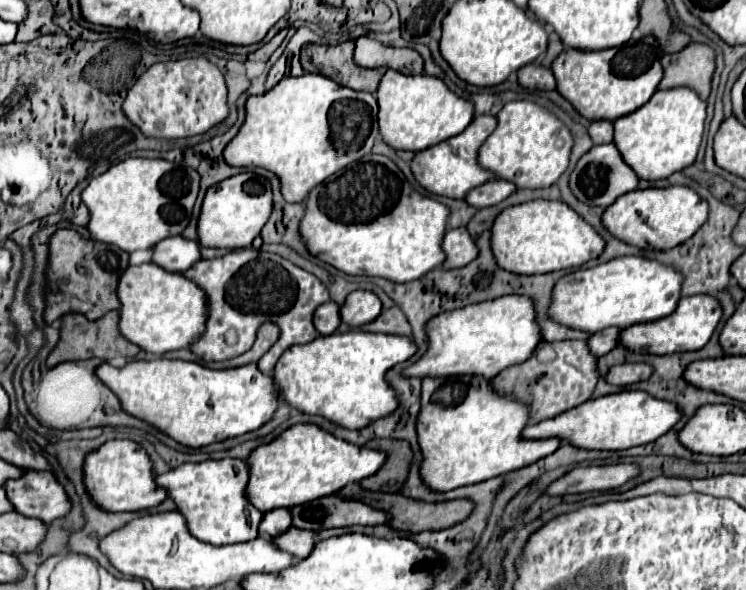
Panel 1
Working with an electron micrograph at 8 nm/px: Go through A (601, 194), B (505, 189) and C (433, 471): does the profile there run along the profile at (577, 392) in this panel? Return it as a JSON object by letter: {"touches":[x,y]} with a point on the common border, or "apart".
{"A":"apart","B":"apart","C":{"touches":[515,397]}}

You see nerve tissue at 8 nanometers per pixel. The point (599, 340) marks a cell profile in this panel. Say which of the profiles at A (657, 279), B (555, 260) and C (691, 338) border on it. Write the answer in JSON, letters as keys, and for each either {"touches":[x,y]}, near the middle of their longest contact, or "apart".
{"A":{"touches":[608,327]},"B":"apart","C":{"touches":[619,336]}}

